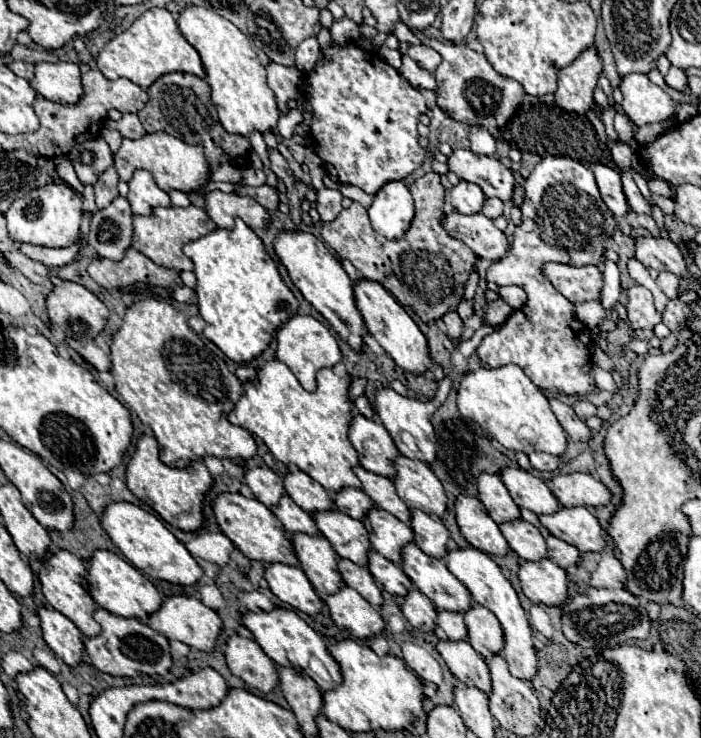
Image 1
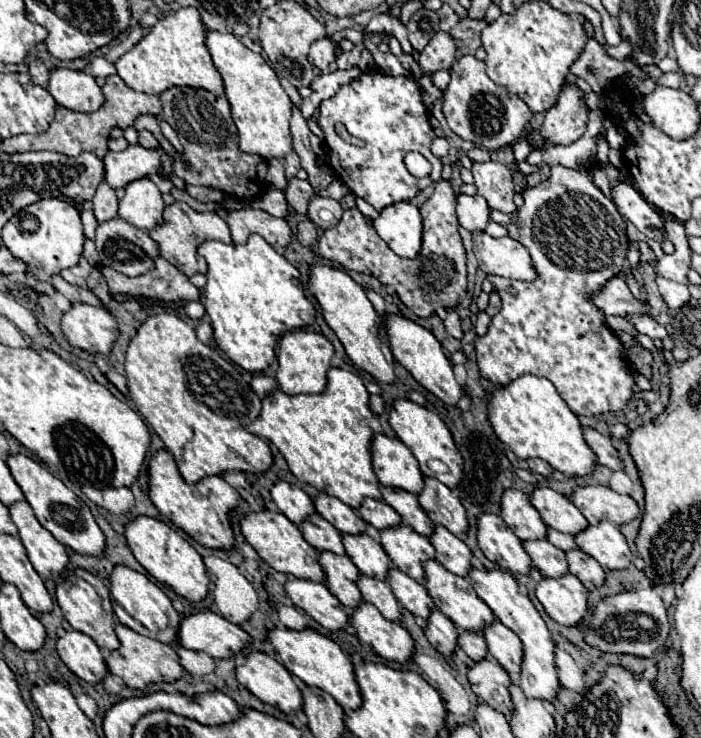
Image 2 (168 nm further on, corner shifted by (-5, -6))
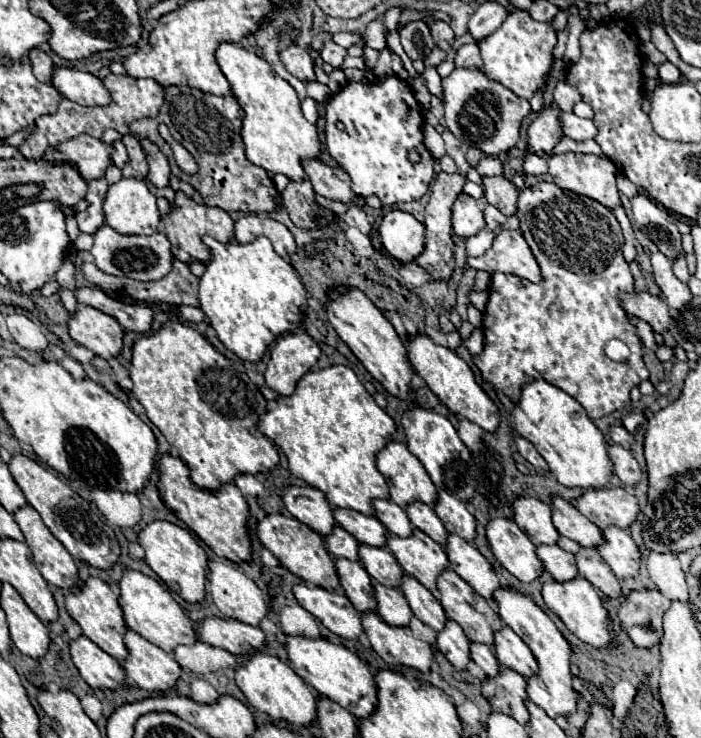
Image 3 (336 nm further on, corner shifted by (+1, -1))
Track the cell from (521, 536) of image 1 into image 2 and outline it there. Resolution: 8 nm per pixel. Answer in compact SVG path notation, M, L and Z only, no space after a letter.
M547 539L523 541L523 549L531 557L533 567L537 567L545 577L561 577L563 573L567 573L565 553L551 545Z

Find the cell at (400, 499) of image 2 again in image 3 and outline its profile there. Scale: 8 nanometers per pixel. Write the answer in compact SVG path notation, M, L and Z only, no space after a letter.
M413 502L405 508L405 512L407 512L407 516L415 528L419 528L427 536L431 536L441 546L445 546L445 538L449 536L449 532L445 530L445 526L437 518L437 514L433 514L433 506L427 506L423 502Z

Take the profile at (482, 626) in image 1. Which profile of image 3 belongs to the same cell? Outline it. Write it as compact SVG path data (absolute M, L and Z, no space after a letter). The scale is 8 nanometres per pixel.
M509 626L495 632L495 656L505 668L511 668L525 678L531 678L539 670L529 646Z

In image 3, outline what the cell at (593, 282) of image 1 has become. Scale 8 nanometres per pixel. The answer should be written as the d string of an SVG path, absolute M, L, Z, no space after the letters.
M633 292L633 294L619 294L623 300L623 306L629 314L635 314L637 318L651 324L651 328L657 334L665 334L669 330L669 308L663 302L663 298L651 296L649 292Z

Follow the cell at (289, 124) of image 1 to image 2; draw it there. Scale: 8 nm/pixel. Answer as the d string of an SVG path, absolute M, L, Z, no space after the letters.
M353 67L349 71L333 71L333 73L327 73L327 75L317 75L311 83L312 94L303 100L300 107L303 117L305 119L311 118L323 100L327 97L333 97L341 85L349 83L359 73L361 73L361 69Z

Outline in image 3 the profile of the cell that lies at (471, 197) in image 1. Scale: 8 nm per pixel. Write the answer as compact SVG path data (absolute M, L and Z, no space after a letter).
M461 194L453 204L453 232L461 238L479 234L485 228L483 210L477 200L467 194Z

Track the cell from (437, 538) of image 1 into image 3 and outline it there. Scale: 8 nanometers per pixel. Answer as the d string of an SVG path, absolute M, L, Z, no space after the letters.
M449 534L447 540L447 556L451 568L473 586L473 590L485 600L493 600L493 592L501 588L499 576L493 570L493 564L471 544L467 544L461 536Z

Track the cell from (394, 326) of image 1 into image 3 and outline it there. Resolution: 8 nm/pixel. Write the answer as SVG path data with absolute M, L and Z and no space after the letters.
M417 334L417 336L409 338L407 356L409 356L415 372L427 382L427 386L439 396L439 400L449 408L451 414L465 416L469 422L481 426L487 432L497 430L497 426L499 426L499 408L487 396L487 392L477 384L473 370L469 368L469 364L463 358L459 358L449 348L443 348L443 346L435 344L425 334Z

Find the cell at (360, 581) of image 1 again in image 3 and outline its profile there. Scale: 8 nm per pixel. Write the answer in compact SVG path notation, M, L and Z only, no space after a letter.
M375 584L375 598L377 598L377 614L389 622L389 626L409 626L413 612L405 602L403 594L393 588L385 588Z

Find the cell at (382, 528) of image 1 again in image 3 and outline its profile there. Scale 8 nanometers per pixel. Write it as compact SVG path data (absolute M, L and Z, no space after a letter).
M415 530L409 538L399 538L391 534L387 546L407 574L415 576L433 594L437 592L437 578L443 570L449 568L449 558L443 546L433 542L421 530Z

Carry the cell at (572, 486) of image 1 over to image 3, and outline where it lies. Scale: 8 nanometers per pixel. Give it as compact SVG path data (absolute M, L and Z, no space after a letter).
M601 488L587 490L577 500L577 510L601 530L605 530L605 526L617 526L625 530L635 522L639 504L637 498L625 488Z

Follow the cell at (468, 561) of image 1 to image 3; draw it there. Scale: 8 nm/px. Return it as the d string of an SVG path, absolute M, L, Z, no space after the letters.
M499 588L495 590L495 604L499 606L499 616L503 622L513 628L513 632L531 648L539 662L539 672L527 680L527 694L531 702L541 706L551 718L557 716L571 716L577 710L579 692L573 688L573 674L571 674L571 644L563 638L557 630L553 620L527 596L513 588Z

